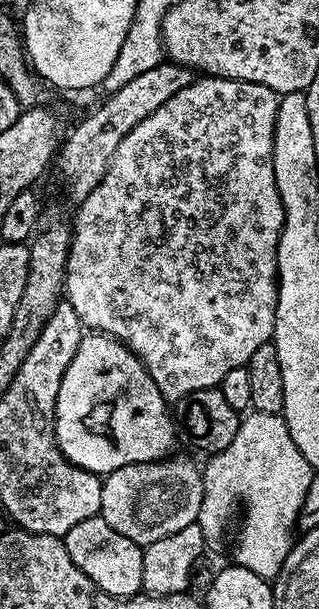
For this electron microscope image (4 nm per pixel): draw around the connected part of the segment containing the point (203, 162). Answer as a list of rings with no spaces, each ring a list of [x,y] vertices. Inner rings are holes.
[[[200,77],[186,89],[174,93],[150,117],[138,121],[110,157],[106,173],[102,181],[85,199],[79,200],[76,219],[71,220],[72,244],[66,265],[64,278],[64,295],[66,302],[78,313],[81,324],[93,332],[110,335],[119,343],[124,343],[144,363],[150,373],[154,385],[169,401],[179,401],[185,395],[198,389],[219,387],[222,377],[235,367],[247,367],[250,357],[262,349],[262,345],[273,342],[276,333],[276,317],[270,306],[270,293],[278,286],[276,278],[276,250],[280,234],[284,228],[284,206],[278,193],[278,185],[274,177],[274,125],[278,117],[280,95],[266,85],[258,85],[241,79],[218,79]],[[112,279],[240,279],[240,287],[124,287],[124,295],[116,291],[116,299],[112,299],[112,291],[108,291],[108,283]]]

